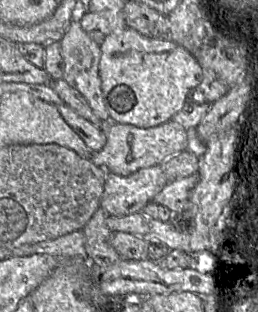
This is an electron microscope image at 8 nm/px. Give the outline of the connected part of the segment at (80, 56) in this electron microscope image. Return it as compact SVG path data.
M78 19L71 21L60 43L61 54L64 59L63 79L86 98L91 109L101 121L111 121L105 105L99 75L99 63L101 58L100 45L84 31Z

